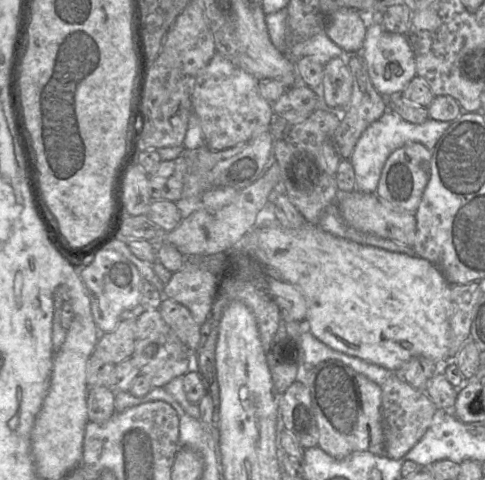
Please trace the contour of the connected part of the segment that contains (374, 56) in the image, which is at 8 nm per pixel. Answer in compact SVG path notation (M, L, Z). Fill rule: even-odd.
M380 22L368 24L360 54L366 62L372 84L386 98L401 94L417 74L414 52L406 35L391 33Z

